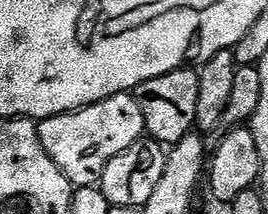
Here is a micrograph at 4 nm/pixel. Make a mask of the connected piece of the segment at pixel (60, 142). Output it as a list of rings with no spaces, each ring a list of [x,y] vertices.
[[[128,93],[98,101],[80,111],[68,111],[65,115],[39,120],[38,126],[42,147],[54,165],[62,169],[73,188],[97,186],[102,173],[106,173],[106,165],[110,165],[118,153],[141,142],[146,135],[142,109],[138,109],[138,101]]]

